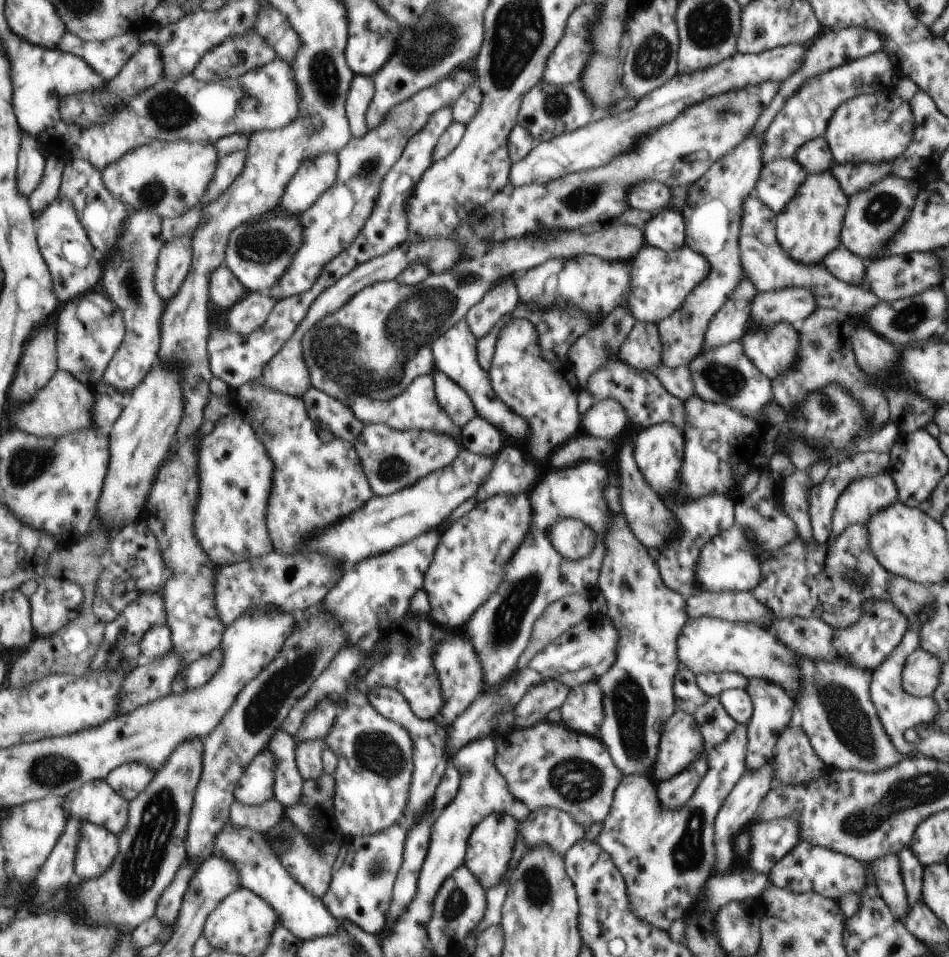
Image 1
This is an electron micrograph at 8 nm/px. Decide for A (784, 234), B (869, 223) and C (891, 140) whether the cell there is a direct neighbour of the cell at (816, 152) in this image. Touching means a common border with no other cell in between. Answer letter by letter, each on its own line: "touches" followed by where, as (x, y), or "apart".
A: touches (818, 172)
B: apart
C: touches (829, 149)

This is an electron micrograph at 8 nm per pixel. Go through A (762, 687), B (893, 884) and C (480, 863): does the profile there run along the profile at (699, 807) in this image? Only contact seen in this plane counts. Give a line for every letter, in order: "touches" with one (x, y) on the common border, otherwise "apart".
A: touches (744, 748)
B: apart
C: apart

